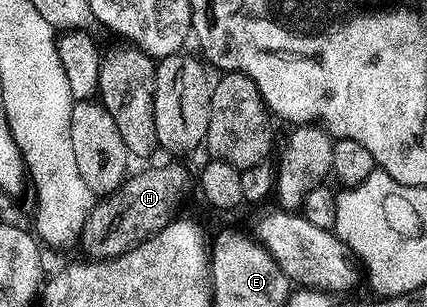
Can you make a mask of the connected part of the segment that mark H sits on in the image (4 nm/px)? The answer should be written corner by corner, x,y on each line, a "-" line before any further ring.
162,163
159,167
146,167
143,171
138,171
129,176
122,186
111,195
105,196
101,201
95,202
90,209
90,216
86,218
86,224
80,236
80,247
87,251
87,256
97,259
109,259
129,250
134,244
141,242
148,233
153,233
165,227
167,223
175,218
174,210
178,207
178,202
182,199
182,194
186,191
186,186
191,186
192,175
186,172
186,167
182,163

